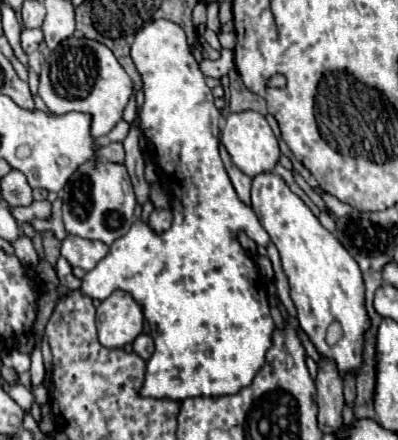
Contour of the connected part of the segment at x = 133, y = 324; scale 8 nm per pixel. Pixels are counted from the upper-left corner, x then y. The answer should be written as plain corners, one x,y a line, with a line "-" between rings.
115,290
97,308
97,334
105,348
123,348
143,330
143,314
131,294

